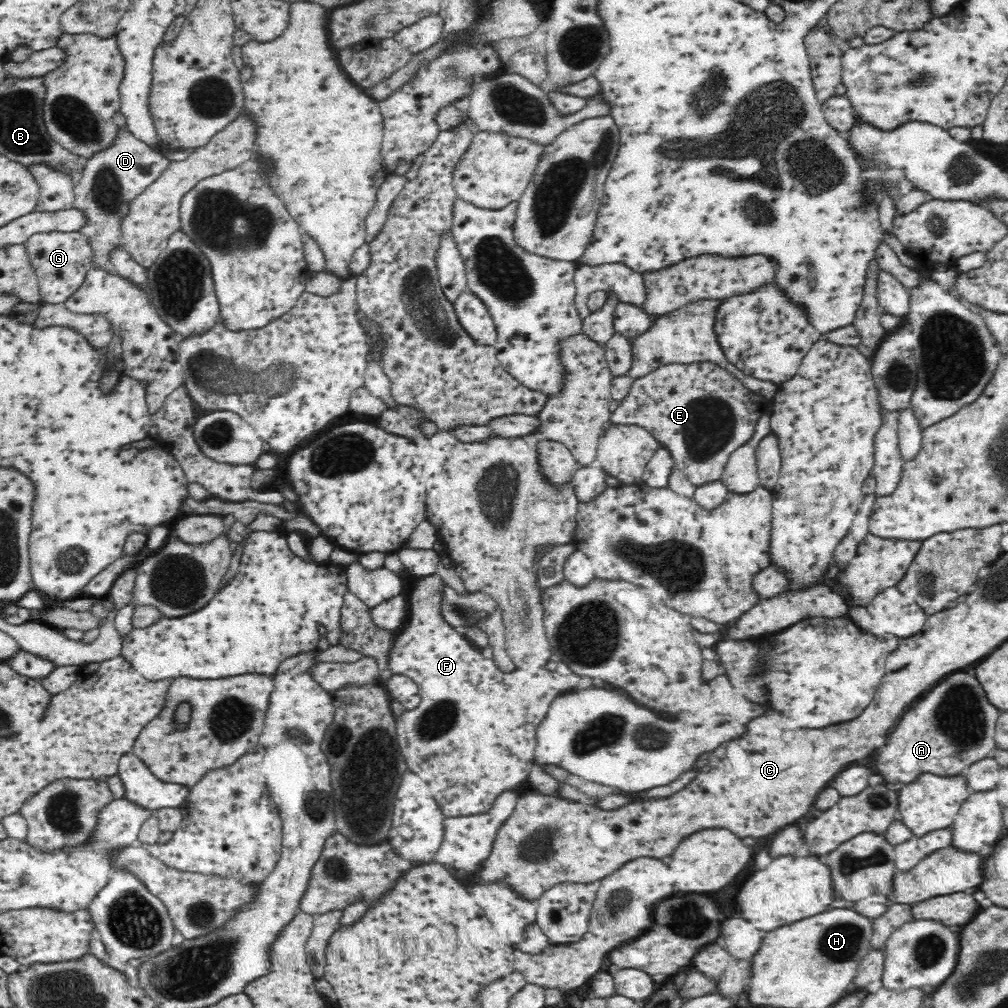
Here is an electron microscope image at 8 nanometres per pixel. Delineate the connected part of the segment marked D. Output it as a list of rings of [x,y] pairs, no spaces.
[[[118,128],[106,148],[83,160],[83,167],[76,177],[74,207],[86,213],[89,220],[79,232],[88,237],[88,243],[95,252],[94,268],[107,268],[109,250],[114,245],[121,246],[120,219],[128,210],[129,200],[154,182],[166,170],[169,162],[163,154],[125,128]]]

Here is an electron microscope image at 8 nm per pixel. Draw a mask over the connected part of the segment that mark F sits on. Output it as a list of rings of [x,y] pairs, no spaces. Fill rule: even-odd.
[[[430,574],[415,582],[411,597],[400,593],[371,608],[370,615],[378,627],[394,632],[402,626],[410,600],[410,622],[394,640],[393,649],[387,656],[388,670],[393,675],[409,676],[418,685],[421,699],[416,708],[395,717],[396,742],[409,771],[427,784],[440,812],[445,818],[454,818],[486,813],[497,796],[508,790],[516,790],[518,784],[526,782],[533,765],[536,727],[556,696],[569,689],[610,684],[574,672],[562,675],[543,667],[530,672],[516,668],[513,671],[500,670],[493,658],[485,658],[459,628],[444,619],[442,602],[446,588],[446,582],[438,574]]]

